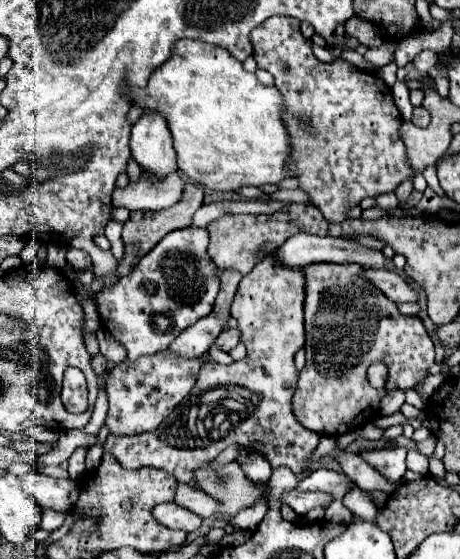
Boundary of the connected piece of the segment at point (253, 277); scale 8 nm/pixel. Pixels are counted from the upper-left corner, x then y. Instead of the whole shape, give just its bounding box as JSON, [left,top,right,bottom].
[104,256,320,482]

